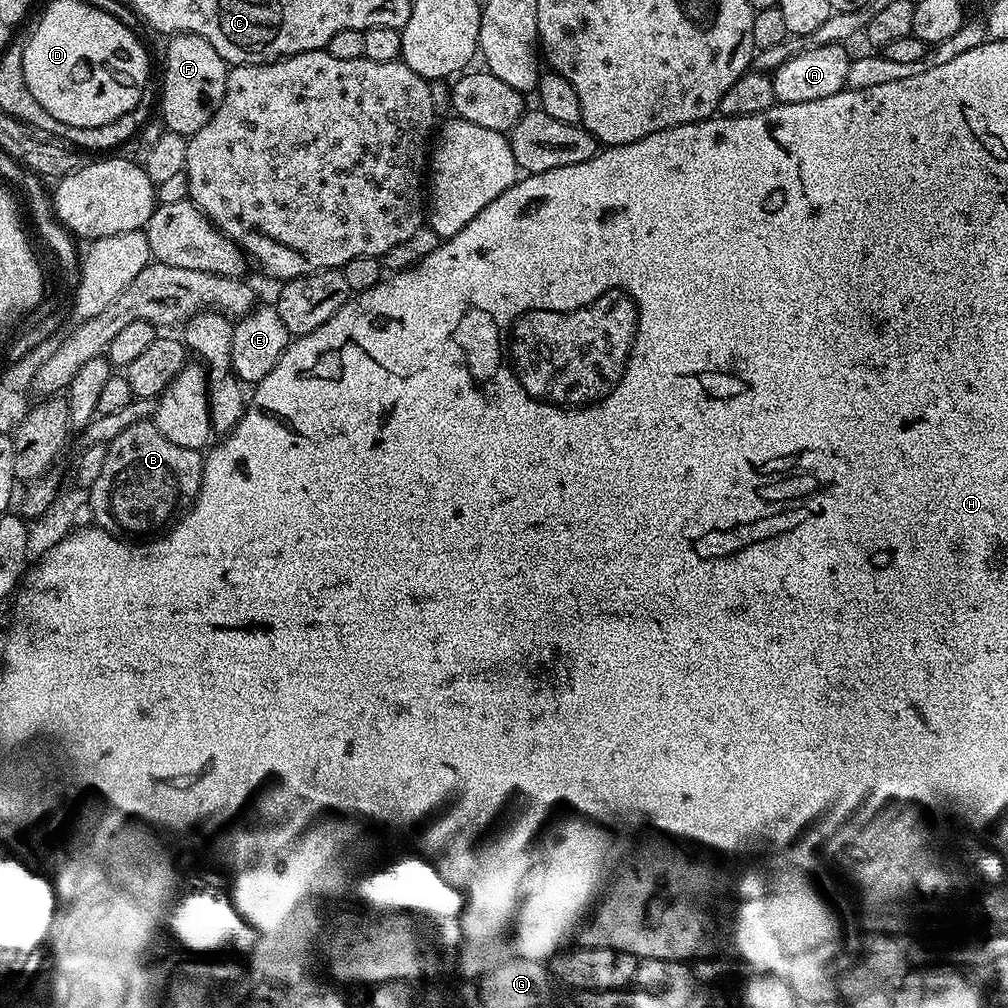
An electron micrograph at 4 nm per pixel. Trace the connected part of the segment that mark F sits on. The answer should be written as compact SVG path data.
M189 32L173 35L164 52L164 93L158 100L158 112L162 117L163 127L169 132L177 132L185 138L192 136L218 110L222 98L226 94L226 78L230 67L206 42L206 38L195 36Z

